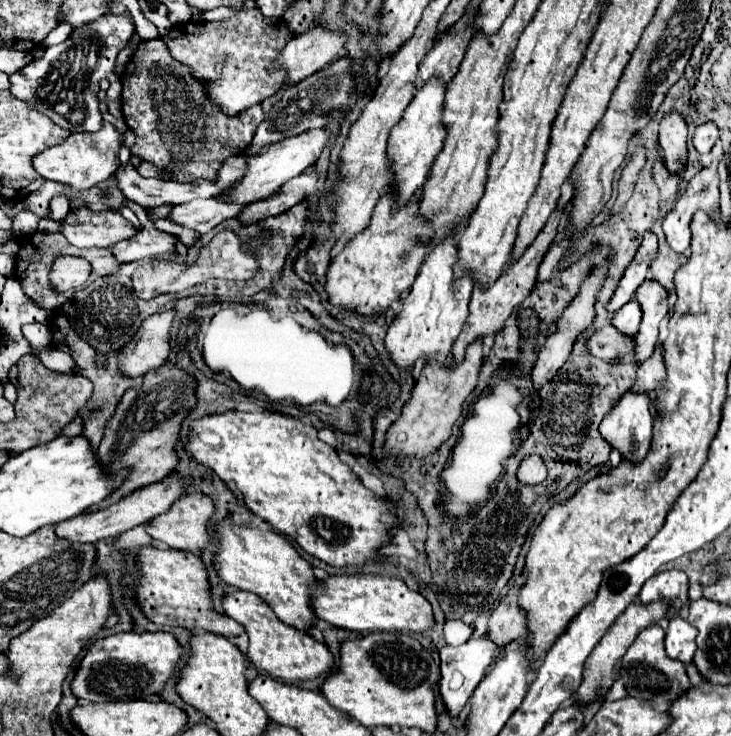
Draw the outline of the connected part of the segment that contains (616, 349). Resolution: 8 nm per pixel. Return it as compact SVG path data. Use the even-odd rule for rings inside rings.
M606 325L586 339L586 349L598 359L628 357L634 353L634 339L618 333L612 325Z

